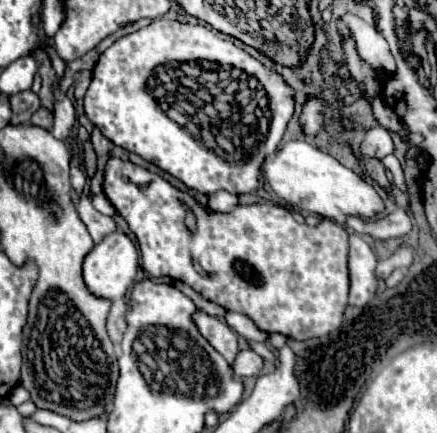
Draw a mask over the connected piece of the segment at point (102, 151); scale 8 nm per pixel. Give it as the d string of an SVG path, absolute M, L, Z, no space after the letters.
M94 128L94 130L90 132L90 140L92 140L92 146L94 146L94 150L96 150L96 158L98 158L98 172L102 172L102 168L104 168L106 160L110 158L110 154L112 154L112 150L114 150L114 144L112 144L108 138L104 138L104 136L100 134L100 130L98 130L98 128Z

